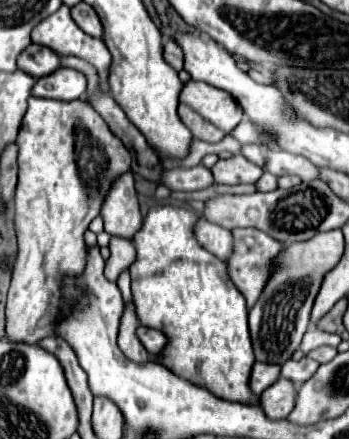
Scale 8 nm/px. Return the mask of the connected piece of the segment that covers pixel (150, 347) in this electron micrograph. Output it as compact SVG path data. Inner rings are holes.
M139 326L139 340L143 342L143 346L147 348L149 354L159 354L163 352L163 348L167 346L167 336L161 330L155 328L147 328L147 326Z

